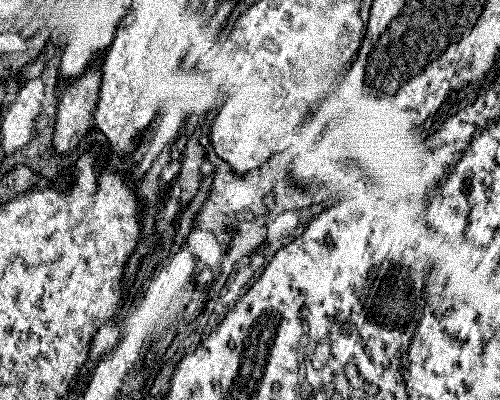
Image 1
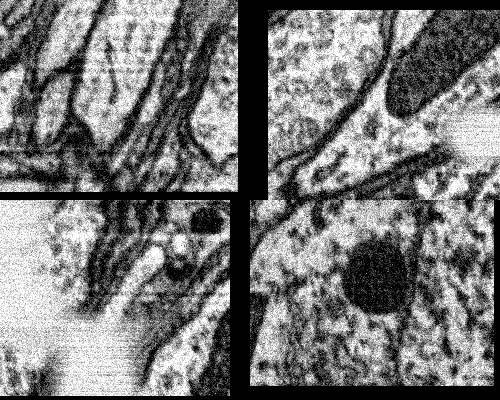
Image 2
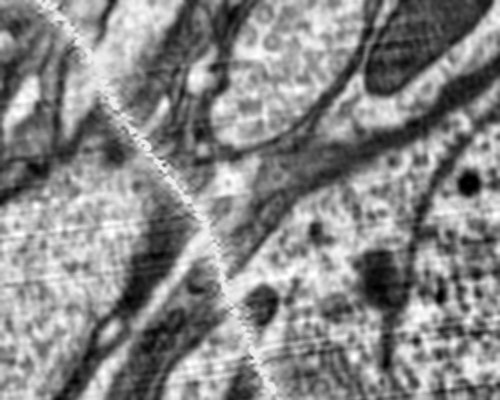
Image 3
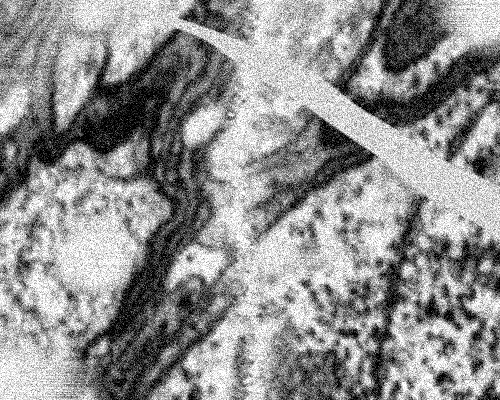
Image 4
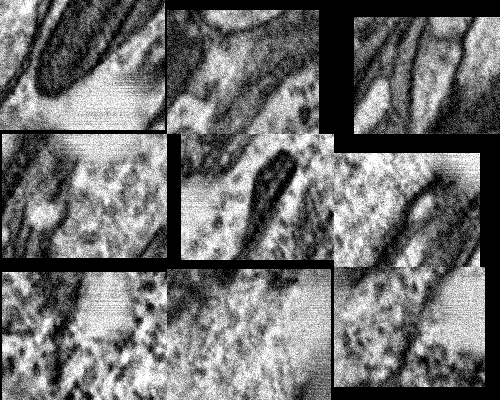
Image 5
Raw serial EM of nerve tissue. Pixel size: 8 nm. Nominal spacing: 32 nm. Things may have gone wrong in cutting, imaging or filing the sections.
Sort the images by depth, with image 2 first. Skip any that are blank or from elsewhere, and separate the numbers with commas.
2, 1, 3, 5, 4

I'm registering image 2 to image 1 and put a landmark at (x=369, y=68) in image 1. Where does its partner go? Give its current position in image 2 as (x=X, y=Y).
(x=392, y=84)

